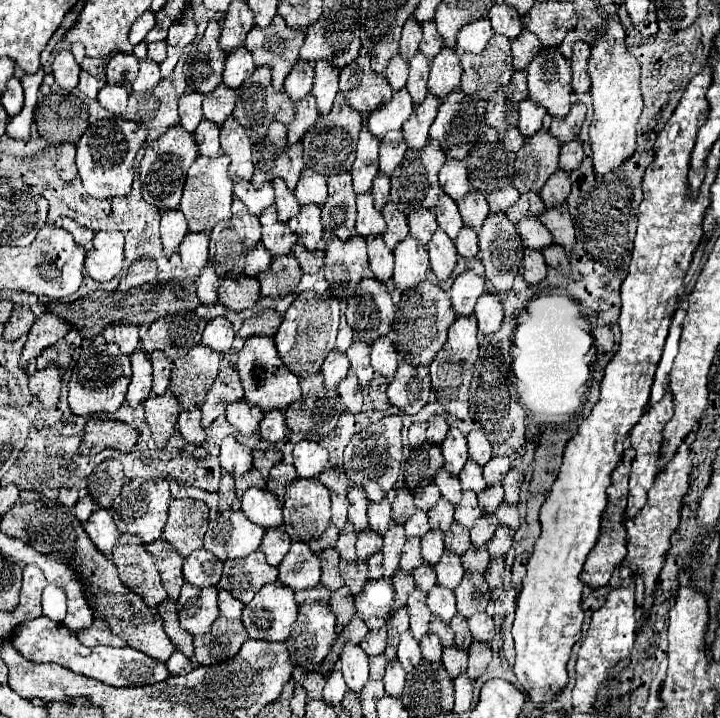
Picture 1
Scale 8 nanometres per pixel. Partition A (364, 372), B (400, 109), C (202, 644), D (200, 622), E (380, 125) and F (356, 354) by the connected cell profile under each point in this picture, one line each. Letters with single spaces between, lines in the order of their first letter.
A F
B E
C
D

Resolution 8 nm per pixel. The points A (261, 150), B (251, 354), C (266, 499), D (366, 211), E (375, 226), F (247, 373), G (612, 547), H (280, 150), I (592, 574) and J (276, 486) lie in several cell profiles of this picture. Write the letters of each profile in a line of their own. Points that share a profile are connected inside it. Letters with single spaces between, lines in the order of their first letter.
A H
B F
C
D E
G I
J

